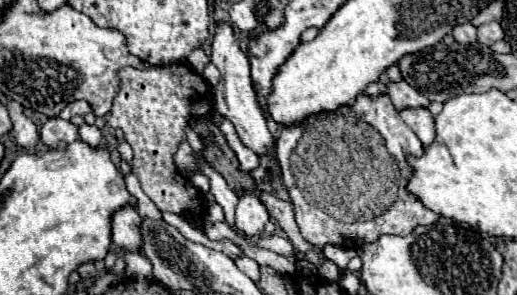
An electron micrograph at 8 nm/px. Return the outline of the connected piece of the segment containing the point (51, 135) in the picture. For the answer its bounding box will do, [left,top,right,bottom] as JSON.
[40,118,80,148]

